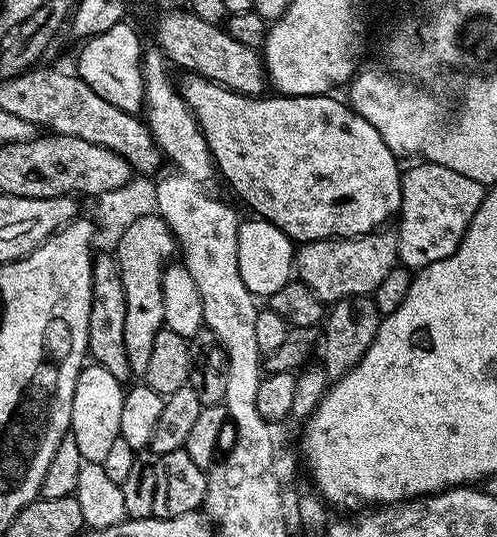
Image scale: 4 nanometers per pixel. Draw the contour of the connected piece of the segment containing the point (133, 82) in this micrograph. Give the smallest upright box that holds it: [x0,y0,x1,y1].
[77,23,145,115]

